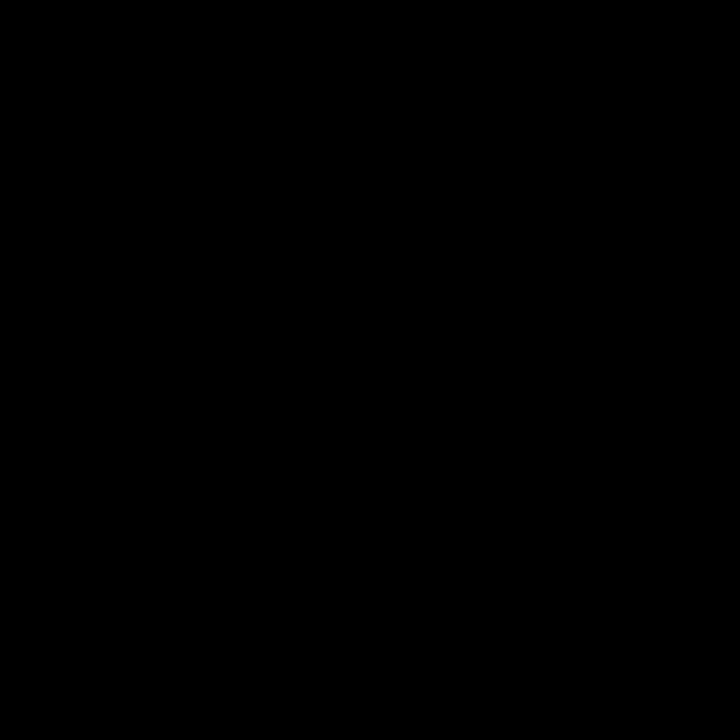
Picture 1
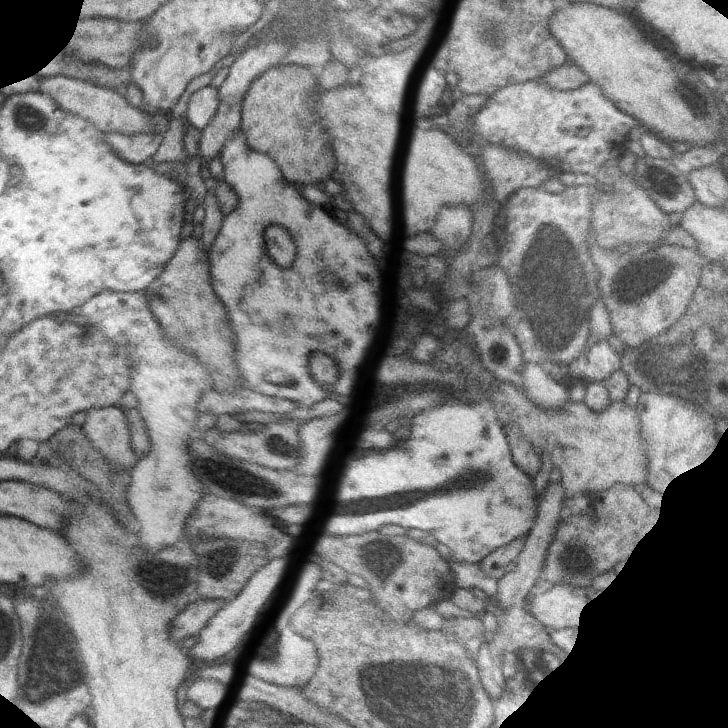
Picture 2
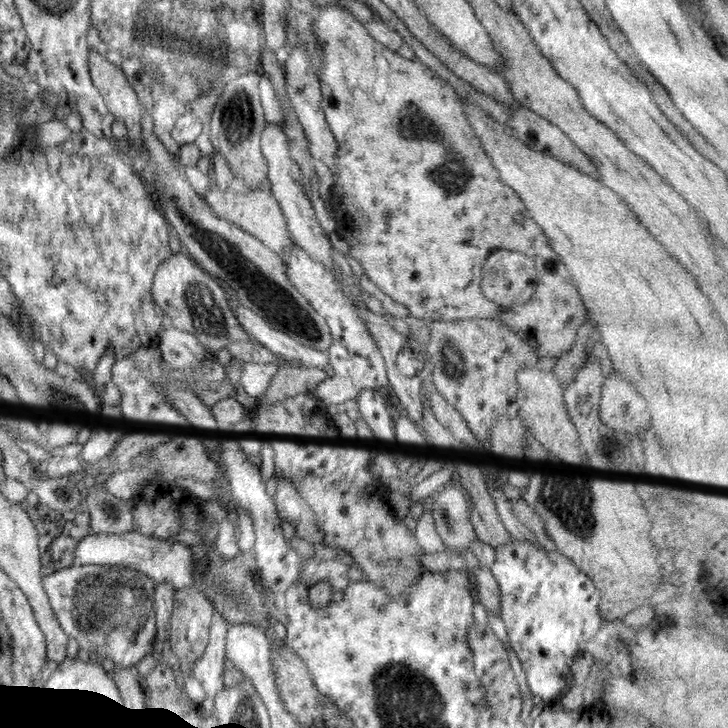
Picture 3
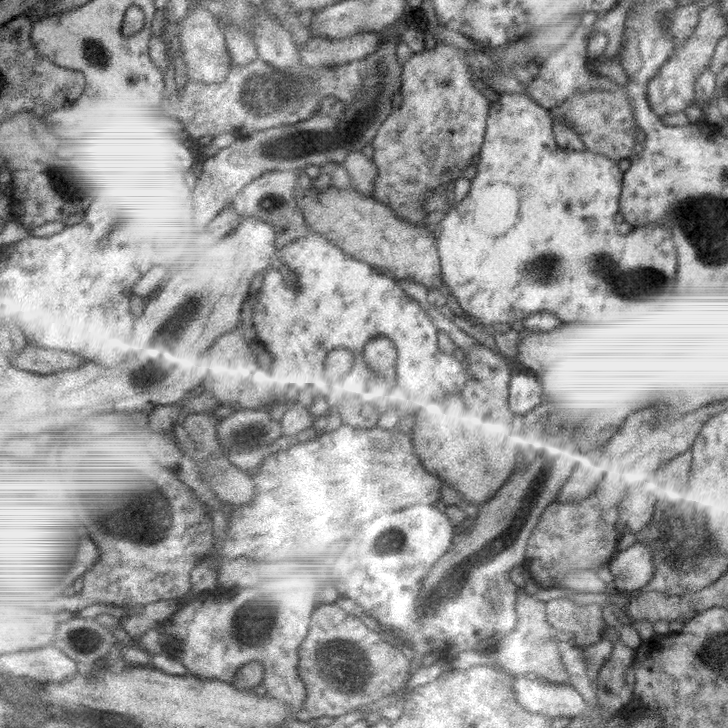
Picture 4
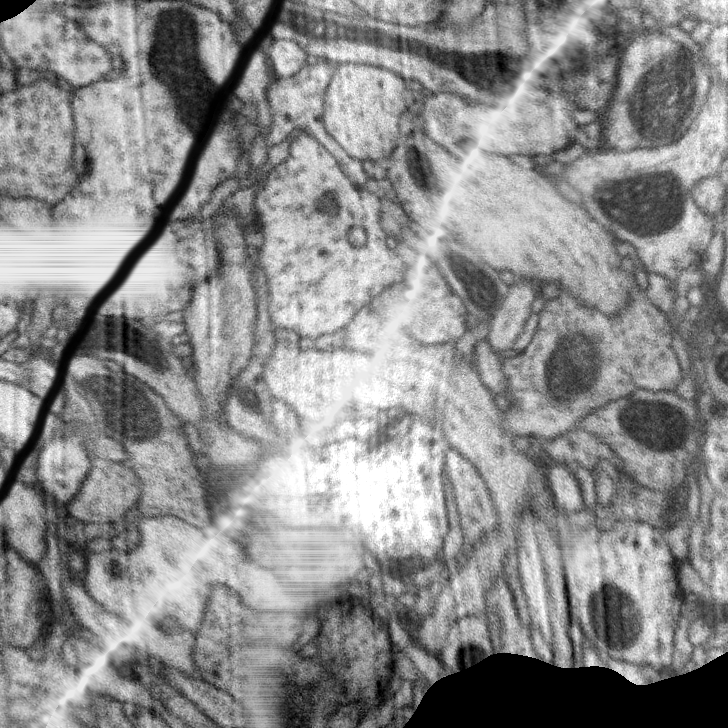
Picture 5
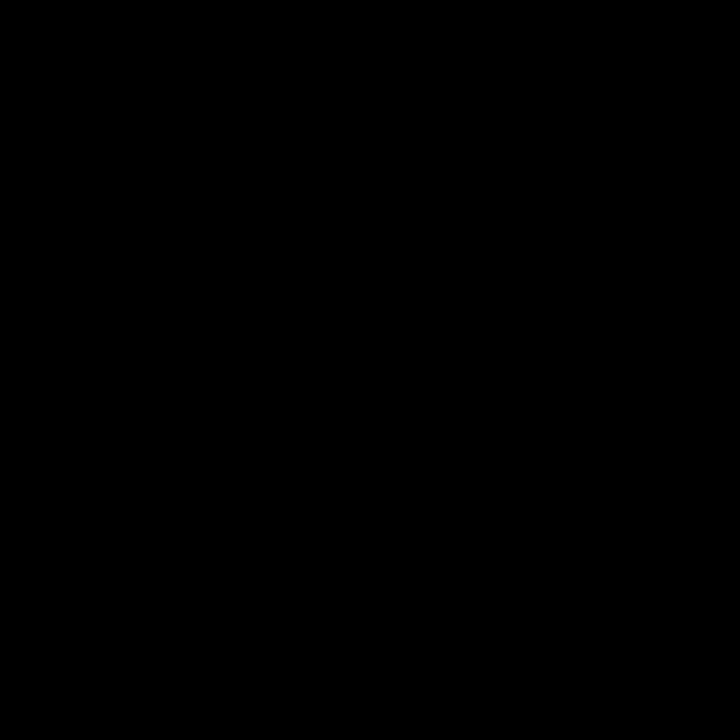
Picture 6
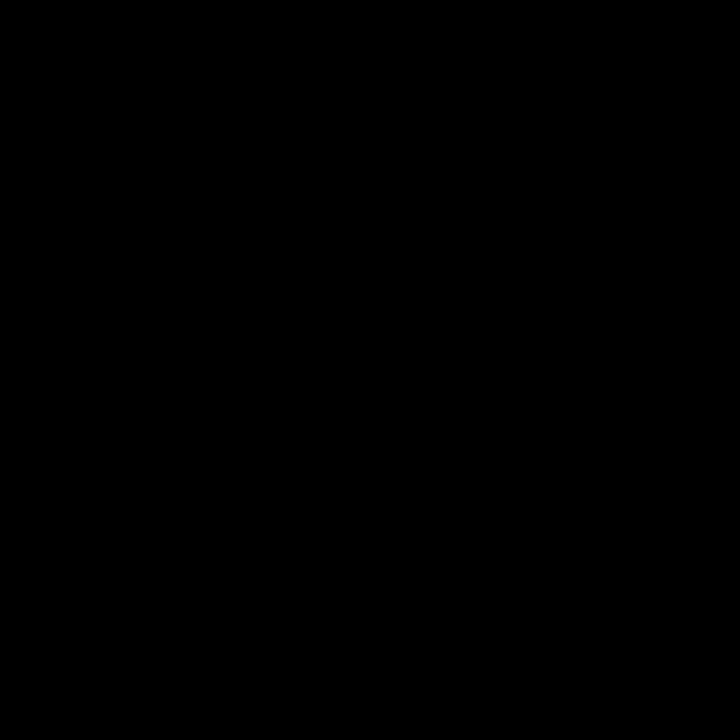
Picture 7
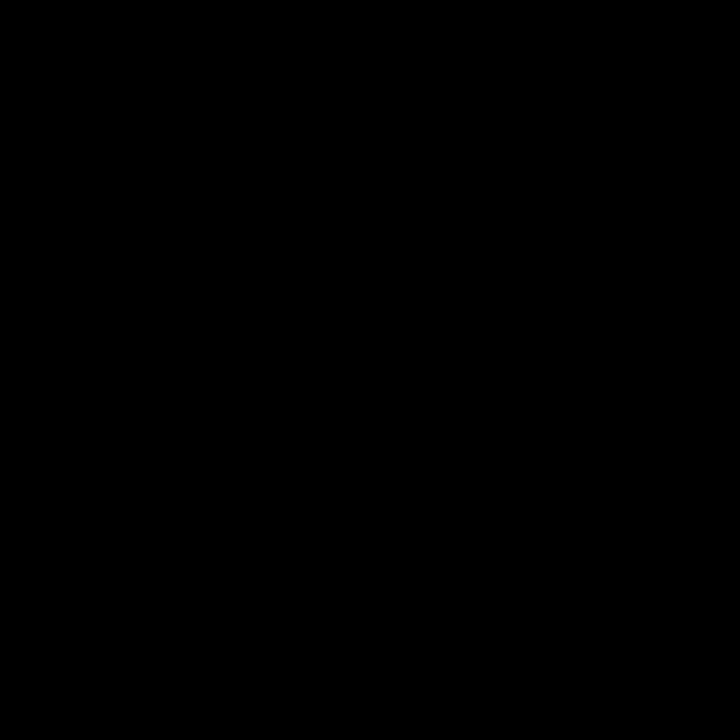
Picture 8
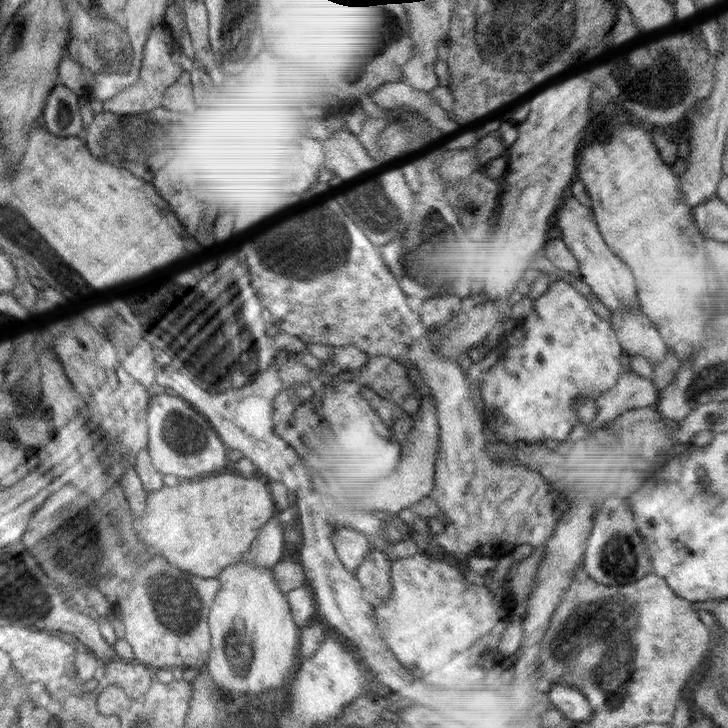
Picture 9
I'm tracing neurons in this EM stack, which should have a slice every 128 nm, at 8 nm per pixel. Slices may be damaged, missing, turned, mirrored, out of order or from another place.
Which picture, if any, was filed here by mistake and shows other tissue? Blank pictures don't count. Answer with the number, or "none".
3

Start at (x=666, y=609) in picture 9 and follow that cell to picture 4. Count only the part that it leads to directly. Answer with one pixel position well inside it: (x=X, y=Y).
(x=604, y=117)

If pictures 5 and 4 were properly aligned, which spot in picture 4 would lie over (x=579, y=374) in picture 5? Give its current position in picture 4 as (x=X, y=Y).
(x=114, y=501)

